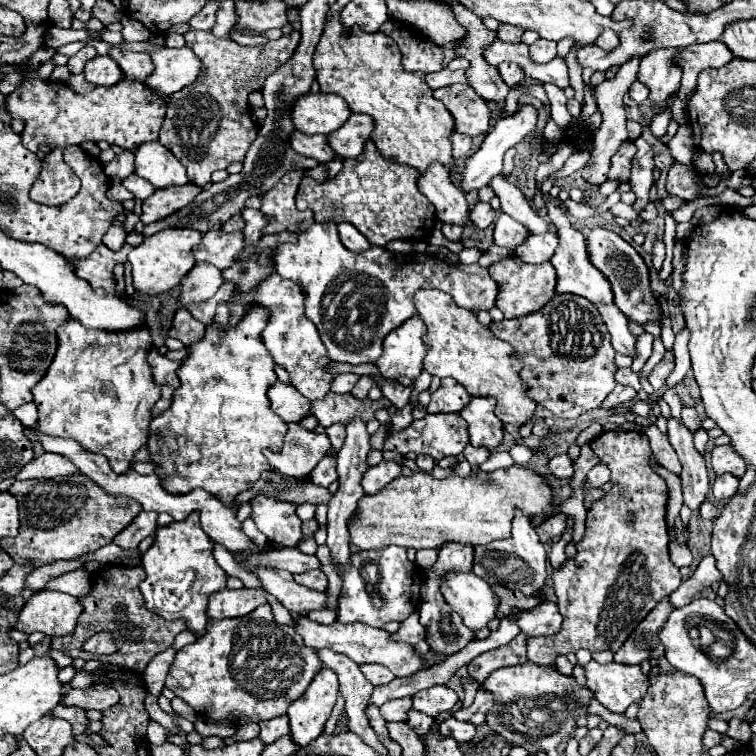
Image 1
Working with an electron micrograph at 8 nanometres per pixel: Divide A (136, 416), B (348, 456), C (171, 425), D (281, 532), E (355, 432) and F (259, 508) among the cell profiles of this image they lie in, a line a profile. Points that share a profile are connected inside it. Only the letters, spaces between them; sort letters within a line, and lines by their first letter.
A
B E
C
D F

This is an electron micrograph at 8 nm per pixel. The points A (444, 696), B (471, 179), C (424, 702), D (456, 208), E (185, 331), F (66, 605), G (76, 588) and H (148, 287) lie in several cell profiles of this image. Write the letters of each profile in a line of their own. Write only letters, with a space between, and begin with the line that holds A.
A C
B
D
E
F
G
H

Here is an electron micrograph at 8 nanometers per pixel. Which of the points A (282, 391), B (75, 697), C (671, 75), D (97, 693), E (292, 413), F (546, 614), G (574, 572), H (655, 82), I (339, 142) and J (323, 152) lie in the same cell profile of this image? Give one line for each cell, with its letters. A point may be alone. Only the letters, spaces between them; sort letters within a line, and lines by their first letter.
A E
B D
C H
F
G
I
J

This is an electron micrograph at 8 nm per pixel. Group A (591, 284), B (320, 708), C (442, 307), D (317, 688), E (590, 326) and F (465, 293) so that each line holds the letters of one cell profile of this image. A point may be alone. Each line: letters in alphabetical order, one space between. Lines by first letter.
A
B D
C
E
F

